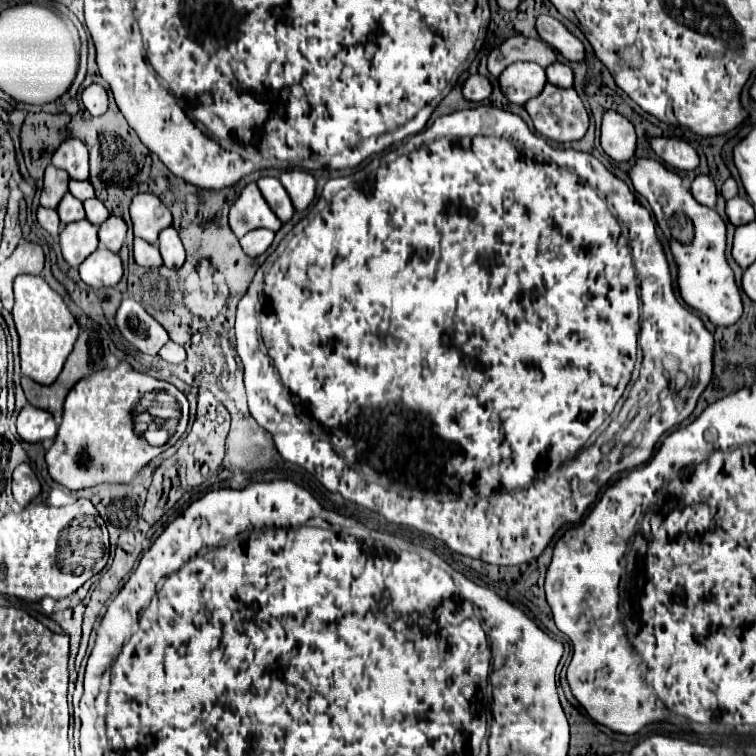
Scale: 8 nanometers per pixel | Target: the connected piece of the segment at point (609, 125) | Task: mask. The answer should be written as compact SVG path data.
M606 110L602 116L600 144L612 160L630 160L636 150L636 132L632 122L614 110Z

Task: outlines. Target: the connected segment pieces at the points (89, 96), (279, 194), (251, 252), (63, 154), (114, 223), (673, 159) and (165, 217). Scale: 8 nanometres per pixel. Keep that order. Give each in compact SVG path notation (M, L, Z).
M90 84L82 92L82 102L84 102L86 110L92 116L104 114L108 110L108 94L106 94L106 88L100 86L100 84Z
M260 178L258 180L258 188L264 196L264 200L268 202L268 206L272 208L272 212L282 220L282 222L288 222L294 214L294 206L290 202L290 196L286 194L284 186L280 184L278 178Z
M260 228L260 230L252 230L252 232L248 232L246 236L242 236L242 238L240 238L240 244L242 244L242 250L244 250L248 256L256 258L256 256L264 254L264 252L270 248L272 240L274 240L274 232Z
M68 138L52 156L52 164L76 180L88 180L88 150L78 138Z
M110 216L104 224L100 224L98 238L100 238L100 246L118 252L126 238L126 222L118 216Z
M654 138L652 150L672 168L694 170L698 166L698 152L678 138Z
M136 194L130 204L134 236L156 244L158 232L172 224L170 210L154 194Z

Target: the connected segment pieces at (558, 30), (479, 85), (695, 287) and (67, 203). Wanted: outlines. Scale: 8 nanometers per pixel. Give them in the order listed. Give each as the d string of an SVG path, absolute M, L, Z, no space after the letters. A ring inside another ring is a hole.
M542 14L536 20L536 32L540 38L544 38L554 50L558 50L564 58L572 60L572 62L580 62L584 58L584 46L582 42L570 34L562 22L558 22L556 18Z
M474 74L470 76L464 84L462 84L462 94L466 100L470 102L482 102L484 98L488 98L492 92L492 86L488 82L488 78L480 76L480 74Z
M638 158L628 176L636 192L648 200L658 226L670 240L672 254L678 264L678 288L682 300L690 308L708 316L716 326L736 324L742 316L742 300L734 272L726 260L726 224L720 214L698 204L690 190L682 184L682 178L652 158ZM684 222L692 224L690 242L682 242L682 232L686 232Z
M70 192L62 198L62 202L58 204L56 212L58 212L58 216L60 216L62 226L64 226L64 224L70 224L70 222L76 222L76 220L80 220L80 218L86 216L82 202L80 202L78 198L74 198Z

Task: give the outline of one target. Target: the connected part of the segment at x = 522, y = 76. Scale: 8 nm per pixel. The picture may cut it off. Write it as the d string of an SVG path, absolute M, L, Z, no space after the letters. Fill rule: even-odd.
M534 62L510 64L498 78L502 94L512 104L526 104L530 98L538 96L546 84L544 68Z

